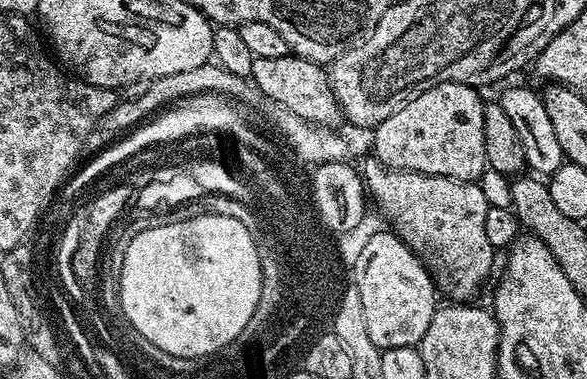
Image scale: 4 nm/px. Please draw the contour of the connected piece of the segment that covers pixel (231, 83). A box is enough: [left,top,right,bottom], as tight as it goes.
[91,60,350,164]

